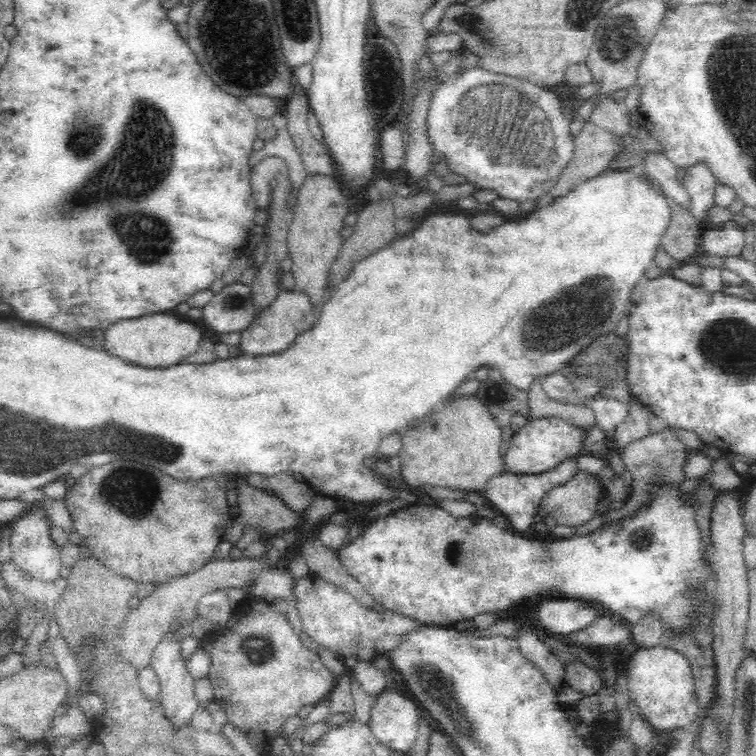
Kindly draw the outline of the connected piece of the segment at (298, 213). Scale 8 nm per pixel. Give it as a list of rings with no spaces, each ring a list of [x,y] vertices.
[[[306,172],[304,178],[293,198],[294,204],[291,209],[293,219],[287,230],[285,245],[288,256],[293,260],[291,271],[295,279],[293,290],[306,293],[313,306],[319,309],[328,298],[328,294],[323,296],[323,288],[330,265],[343,240],[339,238],[338,231],[343,226],[342,220],[351,210],[334,174]]]

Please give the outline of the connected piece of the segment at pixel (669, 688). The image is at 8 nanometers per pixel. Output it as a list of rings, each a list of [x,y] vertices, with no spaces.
[[[663,643],[640,647],[636,652],[632,652],[630,661],[624,664],[624,670],[630,702],[639,706],[641,716],[646,718],[655,730],[690,724],[696,710],[693,678],[688,659],[682,653]]]

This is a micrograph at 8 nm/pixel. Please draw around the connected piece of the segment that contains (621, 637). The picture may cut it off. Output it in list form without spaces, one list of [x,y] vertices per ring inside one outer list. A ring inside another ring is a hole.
[[[608,612],[584,630],[568,635],[572,635],[576,643],[584,646],[612,647],[630,640],[633,637],[632,628],[633,625],[624,616]]]

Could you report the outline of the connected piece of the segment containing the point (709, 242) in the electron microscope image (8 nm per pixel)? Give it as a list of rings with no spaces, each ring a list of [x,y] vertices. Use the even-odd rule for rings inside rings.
[[[732,219],[719,229],[710,229],[700,237],[702,245],[714,255],[738,256],[746,246],[745,229]]]

